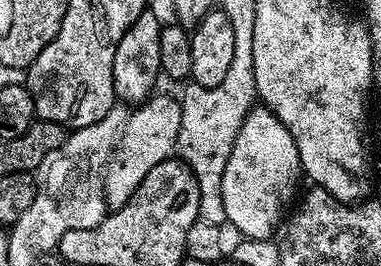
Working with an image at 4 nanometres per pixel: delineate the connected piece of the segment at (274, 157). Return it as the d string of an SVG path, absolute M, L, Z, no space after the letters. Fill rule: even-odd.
M262 104L256 105L245 116L241 132L237 132L237 140L233 140L229 164L225 164L225 176L221 180L221 200L225 204L226 225L232 226L243 238L271 238L274 230L280 229L289 207L296 201L295 189L299 186L299 178L301 179L299 153L291 133L277 120L274 112Z

